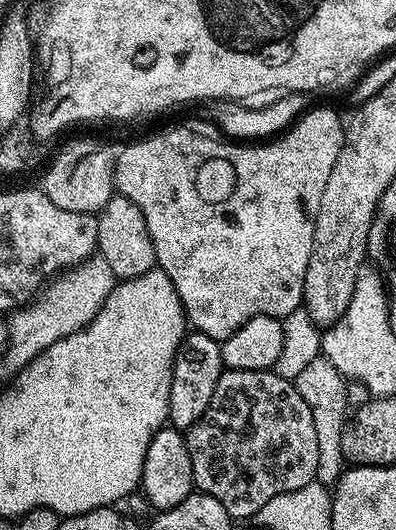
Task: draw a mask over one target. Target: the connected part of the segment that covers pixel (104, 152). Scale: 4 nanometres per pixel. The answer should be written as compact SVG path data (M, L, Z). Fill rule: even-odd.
M80 139L72 143L52 164L44 175L42 190L58 209L87 215L98 213L110 201L116 182L117 148L108 143L99 143L96 139Z

